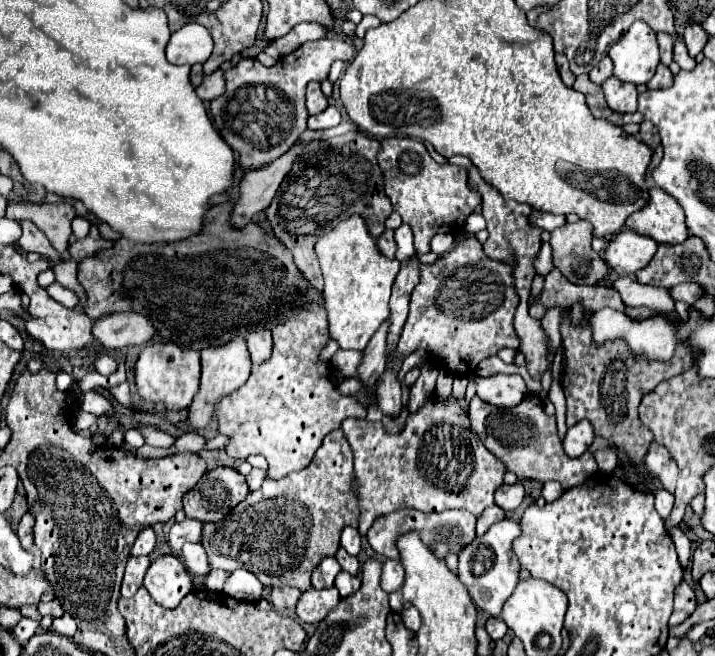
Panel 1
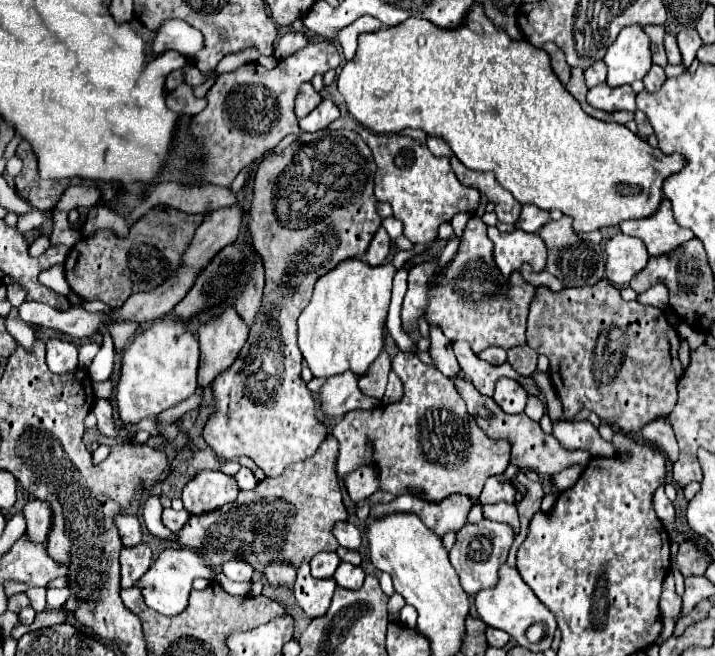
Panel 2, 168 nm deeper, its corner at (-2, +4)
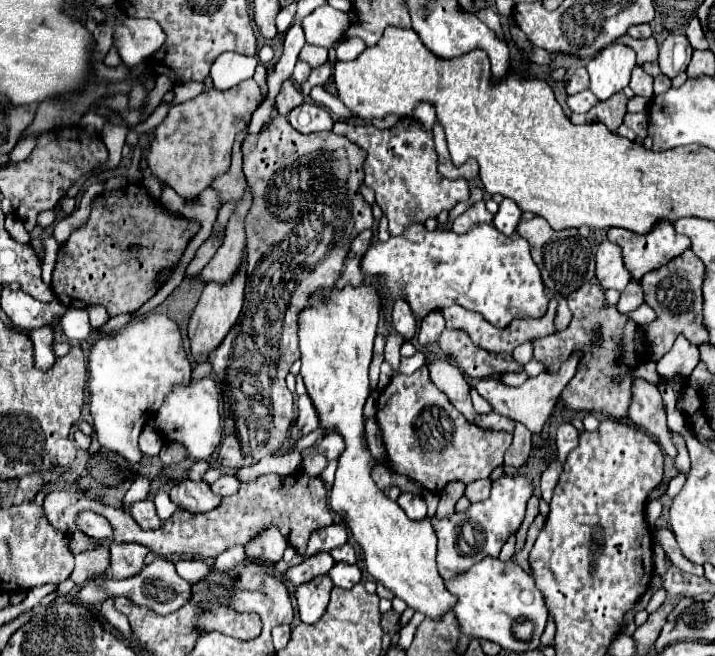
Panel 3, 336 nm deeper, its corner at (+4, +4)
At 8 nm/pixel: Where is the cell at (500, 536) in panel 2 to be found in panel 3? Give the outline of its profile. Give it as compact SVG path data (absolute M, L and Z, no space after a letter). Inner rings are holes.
M501 476L493 482L491 496L483 502L471 504L469 510L463 514L453 514L445 520L431 518L431 524L439 538L439 574L443 580L455 580L459 574L467 572L473 564L481 562L485 556L499 556L503 542L509 538L511 532L519 528L523 522L527 500L533 494L533 486L525 476Z

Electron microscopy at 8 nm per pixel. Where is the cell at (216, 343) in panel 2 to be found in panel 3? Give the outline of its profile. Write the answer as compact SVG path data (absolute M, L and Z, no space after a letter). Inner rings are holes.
M243 262L243 268L239 270L239 274L229 284L209 282L205 286L205 290L199 298L199 304L197 304L197 308L195 308L195 312L191 314L191 320L189 320L191 356L193 356L195 362L199 362L199 358L209 356L215 348L219 348L219 344L223 342L227 332L235 326L235 322L241 314L241 306L243 306L243 290L245 290L245 262Z

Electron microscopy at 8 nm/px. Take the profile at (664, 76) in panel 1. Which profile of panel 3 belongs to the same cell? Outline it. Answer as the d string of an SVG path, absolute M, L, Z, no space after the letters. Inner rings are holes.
M637 66L631 74L631 90L647 100L653 98L653 76L649 76L647 72L643 72L641 66Z

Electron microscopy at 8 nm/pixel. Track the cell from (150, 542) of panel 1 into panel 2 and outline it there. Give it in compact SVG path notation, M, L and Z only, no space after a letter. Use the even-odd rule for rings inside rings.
M119 514L115 516L115 524L125 546L137 546L141 542L141 522L137 516Z

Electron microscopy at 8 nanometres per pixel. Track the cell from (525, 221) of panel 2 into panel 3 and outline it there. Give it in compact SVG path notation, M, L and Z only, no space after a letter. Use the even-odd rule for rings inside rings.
M503 200L499 204L499 212L495 214L493 218L493 224L499 232L503 232L505 236L513 236L515 234L515 228L517 224L521 222L521 216L523 216L523 210L513 202L513 200Z

